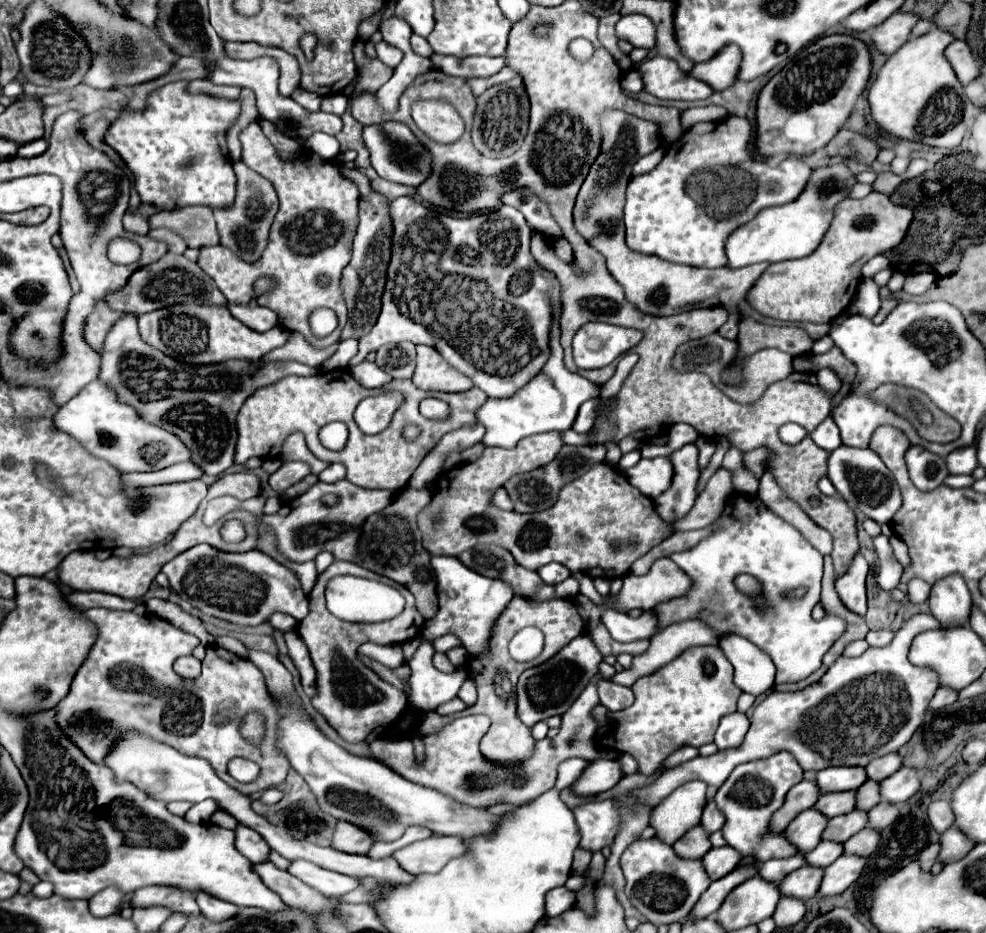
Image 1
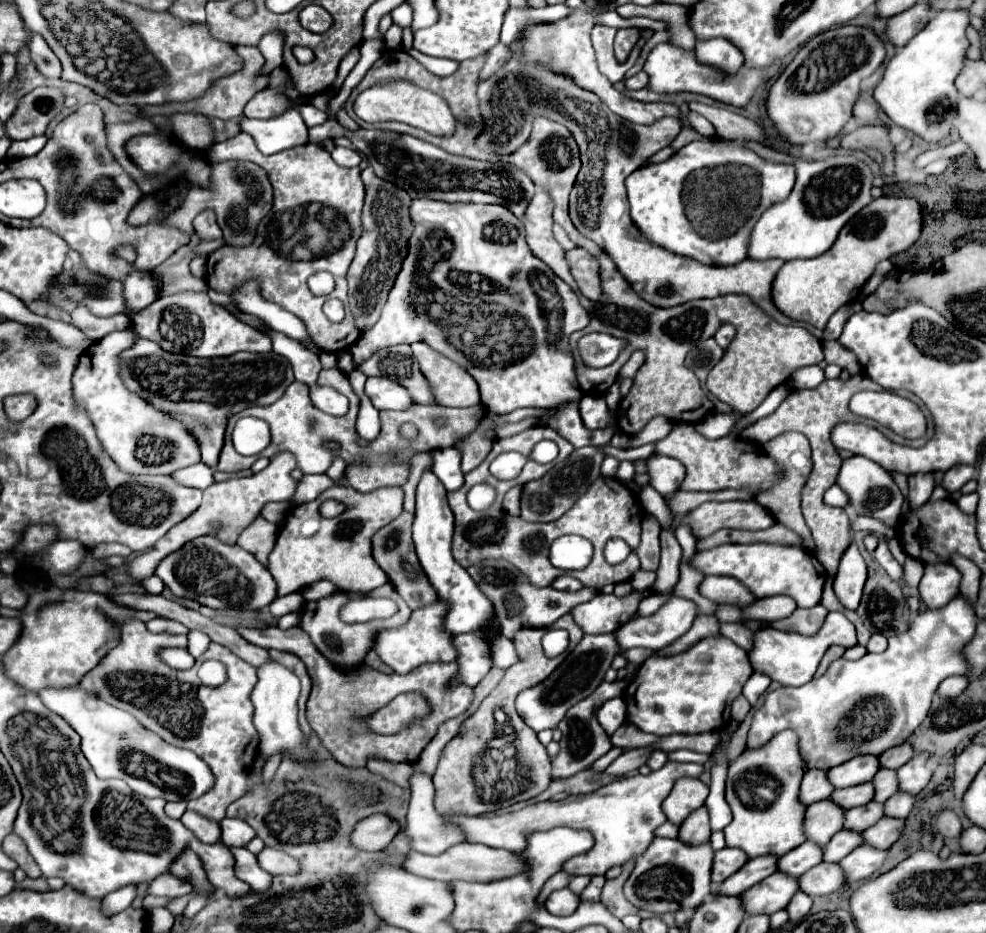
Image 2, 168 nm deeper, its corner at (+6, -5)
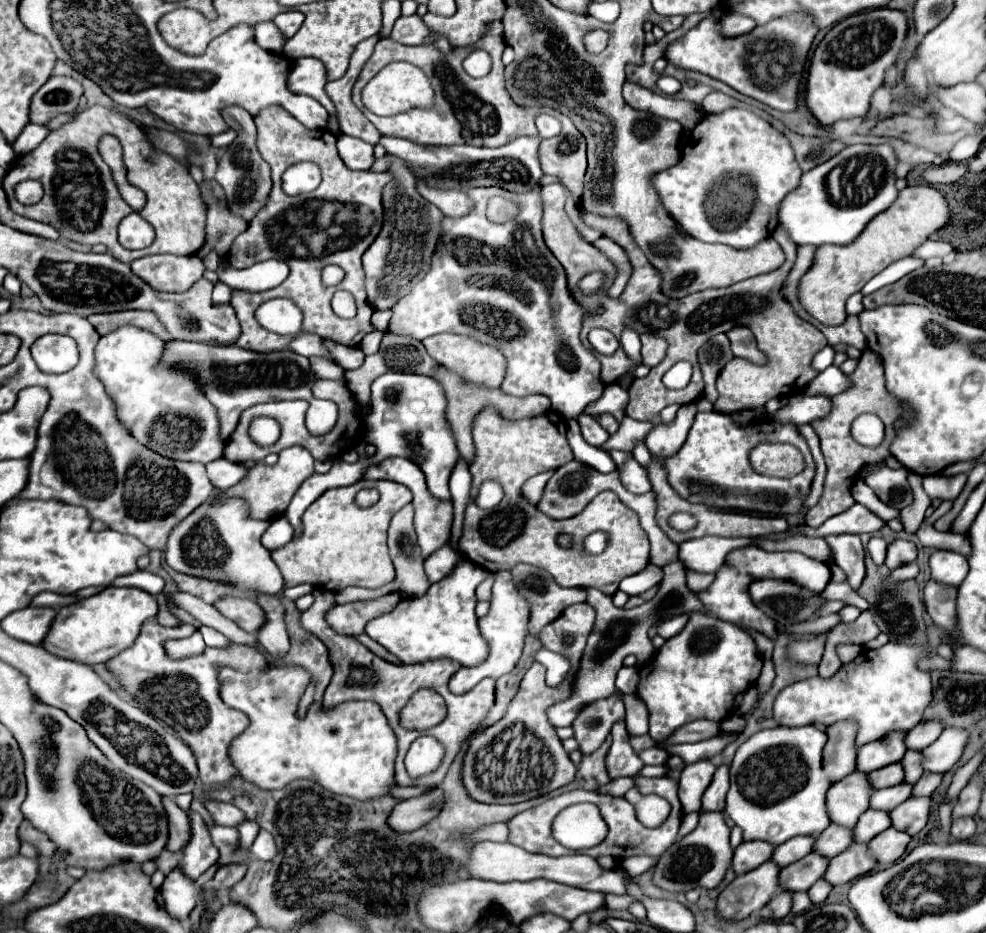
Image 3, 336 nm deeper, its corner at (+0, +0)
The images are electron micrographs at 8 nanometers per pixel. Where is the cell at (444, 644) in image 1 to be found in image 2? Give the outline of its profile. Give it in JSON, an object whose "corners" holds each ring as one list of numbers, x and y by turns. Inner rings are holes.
{"corners":[[485,631,485,633,465,633,465,635,457,635,453,637,453,649,457,649,457,665,459,665,459,675,461,675,461,681,469,687,475,687,491,669,491,661,487,659,487,645,485,645,485,637,489,635,491,631]]}

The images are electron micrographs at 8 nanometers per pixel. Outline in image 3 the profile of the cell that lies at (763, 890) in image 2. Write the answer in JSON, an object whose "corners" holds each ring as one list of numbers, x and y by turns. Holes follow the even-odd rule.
{"corners":[[811,852,803,860,797,860,789,866,785,866,781,872,781,878,779,878,779,882,783,884,781,890,791,890,791,892,809,890,819,878,825,876,827,864,829,864,829,860,825,856]]}

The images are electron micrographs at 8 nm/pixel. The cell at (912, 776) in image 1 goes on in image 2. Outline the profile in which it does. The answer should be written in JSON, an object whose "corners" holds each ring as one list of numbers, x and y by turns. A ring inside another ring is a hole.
{"corners":[[915,755,901,769,897,769,897,779,899,779,899,791,901,793,917,795,929,783,931,769,927,767,927,759,929,759,927,755]]}

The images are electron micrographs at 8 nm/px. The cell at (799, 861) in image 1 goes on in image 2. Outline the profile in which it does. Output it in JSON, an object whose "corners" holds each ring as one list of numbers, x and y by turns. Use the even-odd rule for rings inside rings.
{"corners":[[805,841,797,849,789,851,785,857,779,857,777,871,789,873,791,877,799,877,811,867,815,867,817,863,821,863,821,847,811,841]]}

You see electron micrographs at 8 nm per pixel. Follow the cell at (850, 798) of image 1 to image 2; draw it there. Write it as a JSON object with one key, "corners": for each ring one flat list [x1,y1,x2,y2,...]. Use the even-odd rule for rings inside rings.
{"corners":[[863,783,863,785,855,785,855,787,847,787,847,789,835,789,831,793,831,801,837,801,837,805,841,805,841,809,853,809,853,807,861,807,867,805,873,797,873,785,871,783]]}

